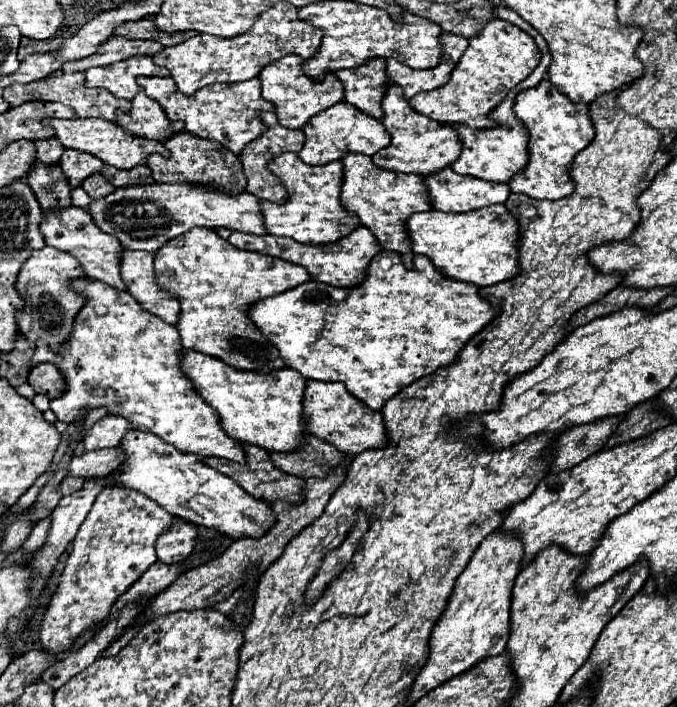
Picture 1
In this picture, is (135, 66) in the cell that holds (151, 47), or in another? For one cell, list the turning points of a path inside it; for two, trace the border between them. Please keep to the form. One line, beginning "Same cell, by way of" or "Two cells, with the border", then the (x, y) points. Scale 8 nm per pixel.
Two cells, with the border (85, 72), (88, 69), (91, 69), (92, 67), (113, 65), (118, 61), (123, 61), (129, 59), (130, 57), (148, 56), (153, 58)

